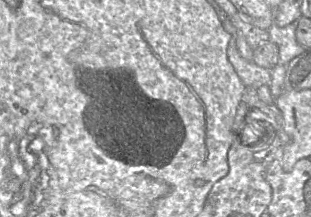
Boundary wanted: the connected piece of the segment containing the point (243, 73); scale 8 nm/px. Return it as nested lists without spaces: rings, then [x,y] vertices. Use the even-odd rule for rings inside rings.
[[[232,38],[228,44],[227,55],[237,75],[246,86],[241,101],[245,102],[250,108],[255,101],[259,99],[257,96],[257,88],[262,85],[270,86],[271,71],[256,65],[253,61],[247,61],[242,58],[238,53],[235,41]]]

